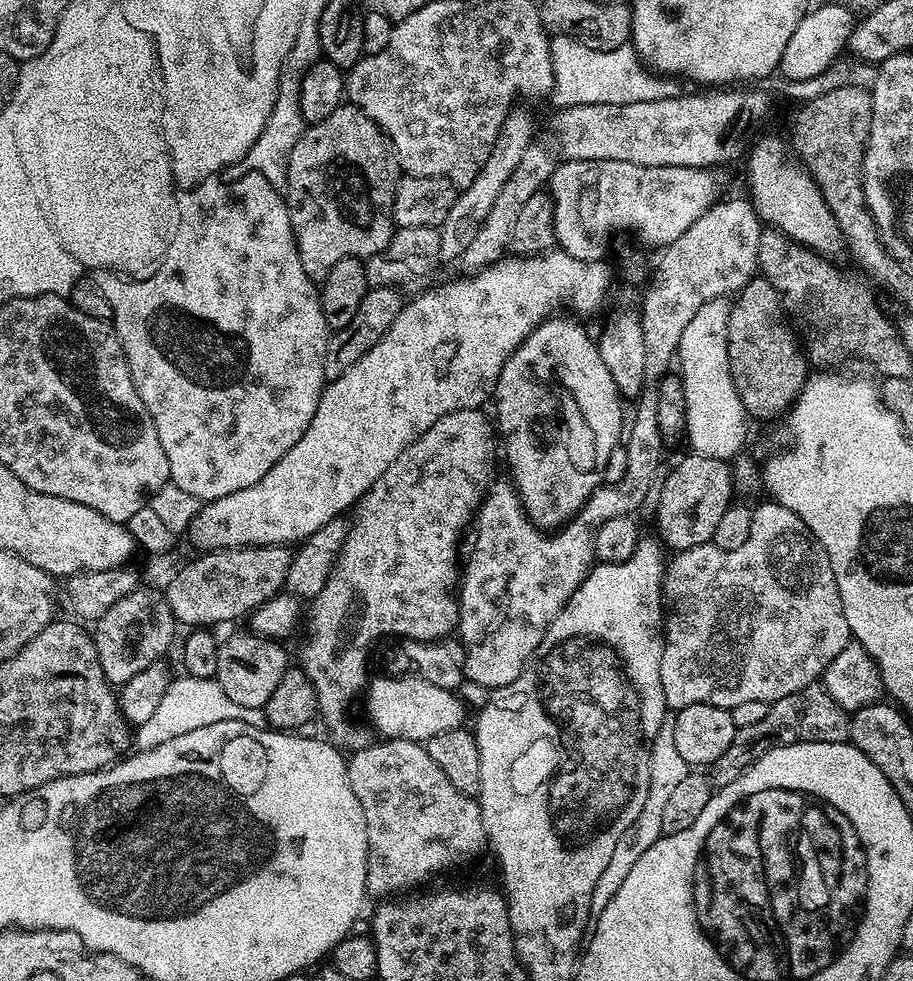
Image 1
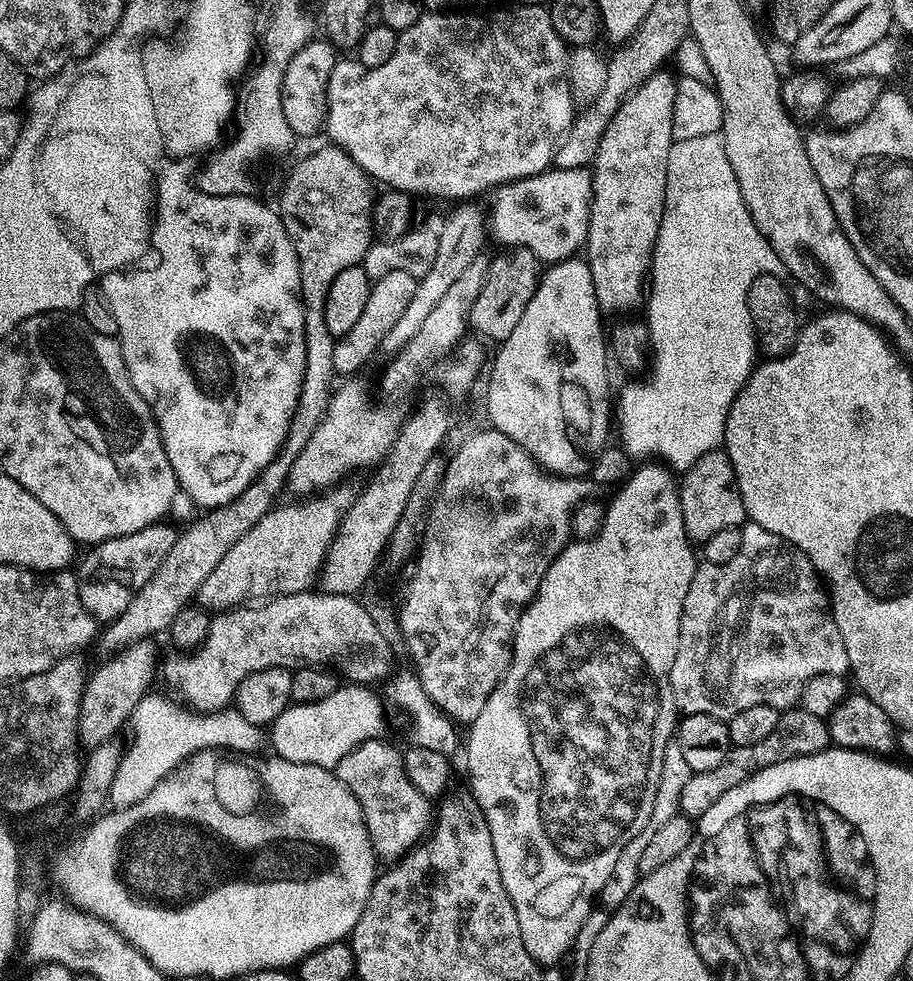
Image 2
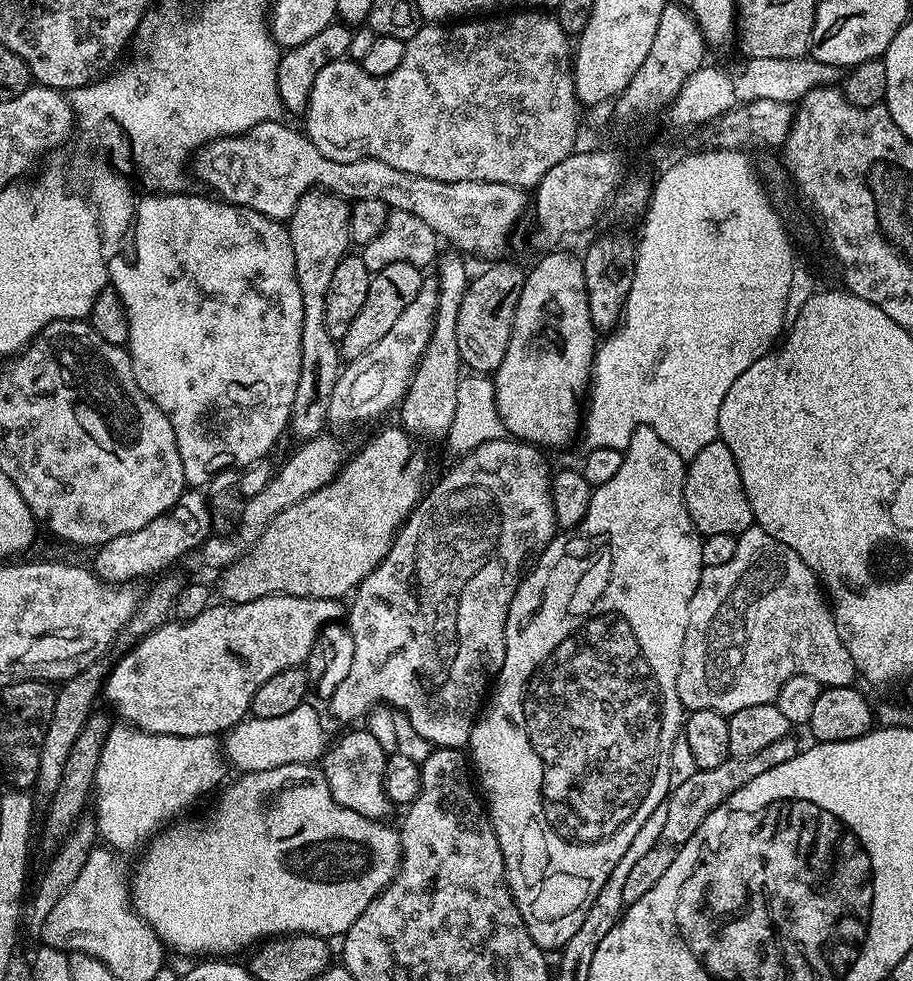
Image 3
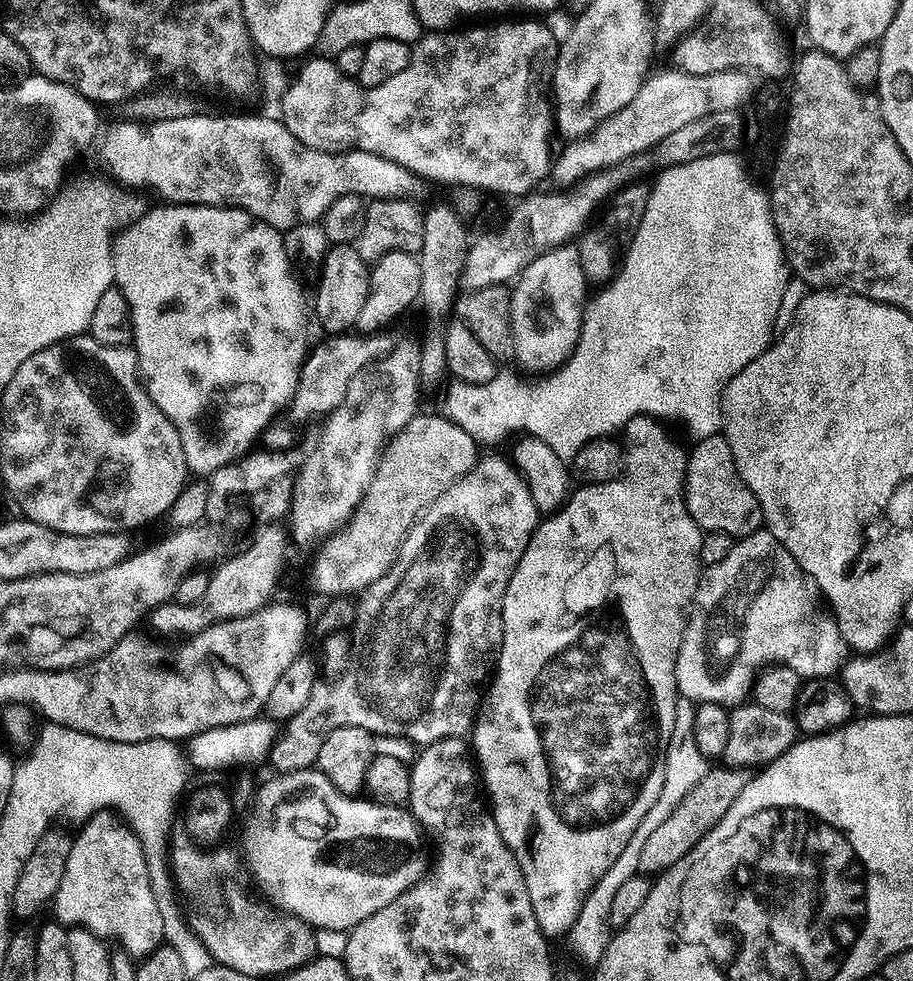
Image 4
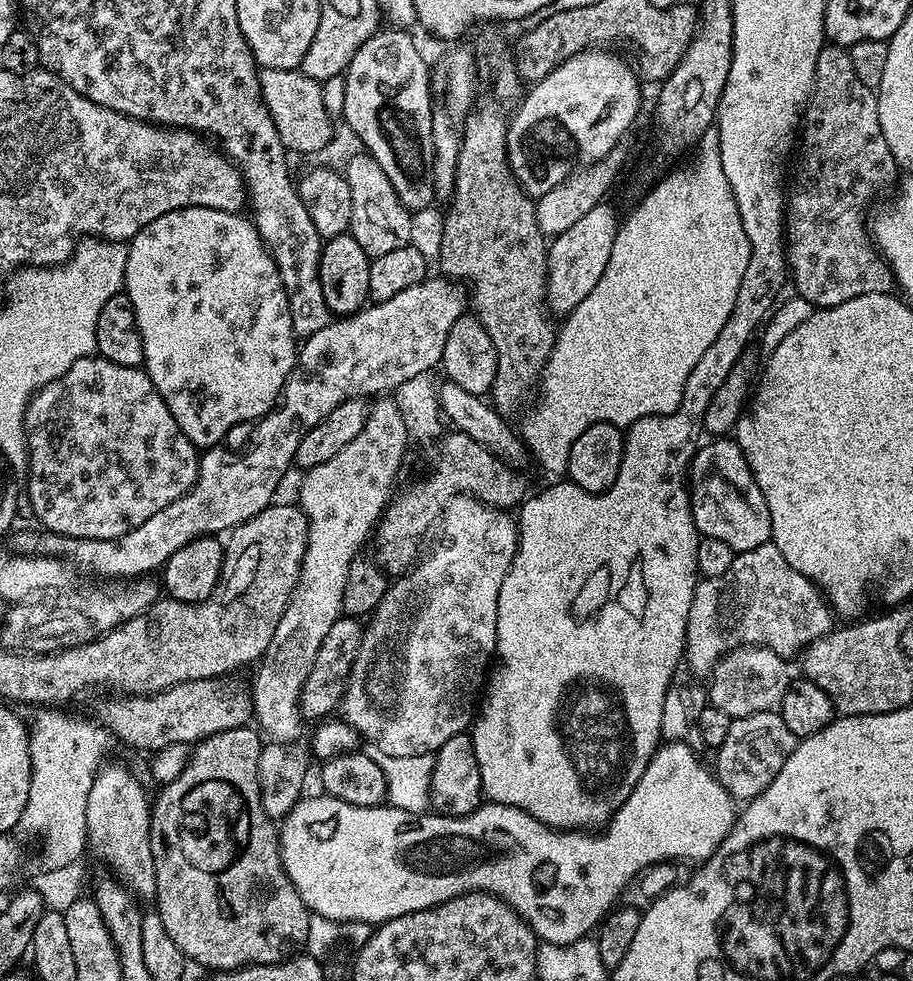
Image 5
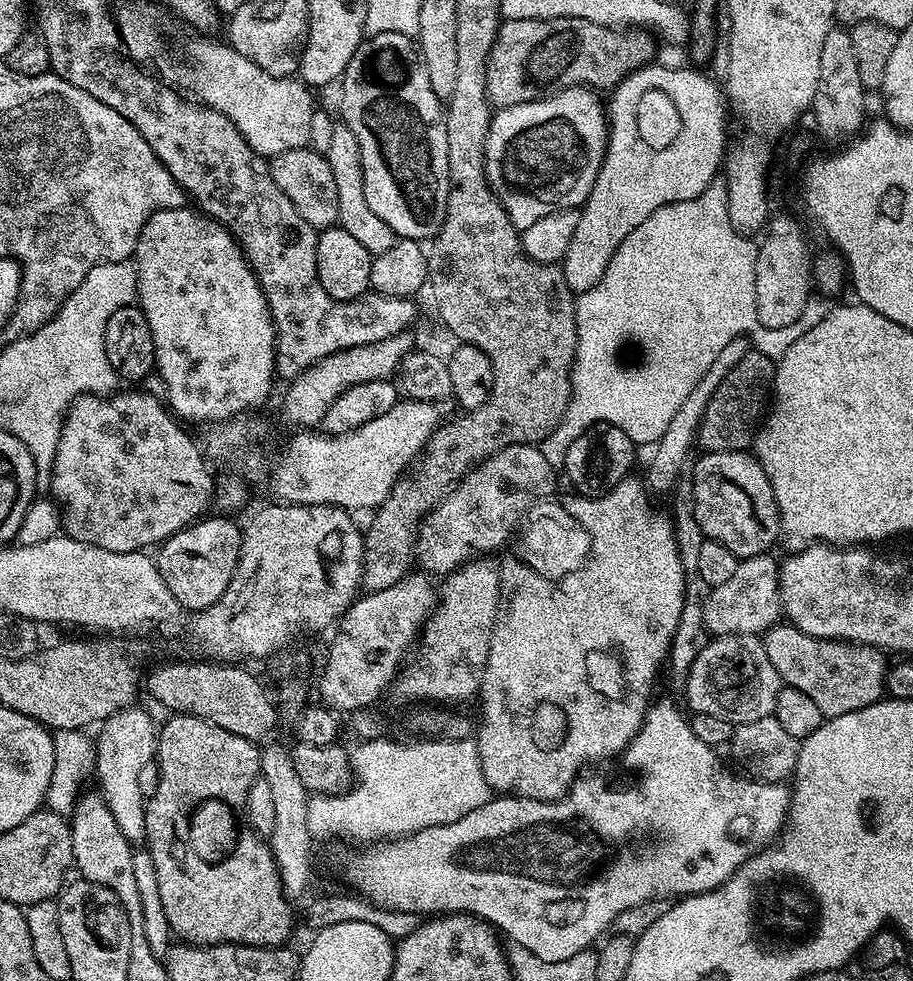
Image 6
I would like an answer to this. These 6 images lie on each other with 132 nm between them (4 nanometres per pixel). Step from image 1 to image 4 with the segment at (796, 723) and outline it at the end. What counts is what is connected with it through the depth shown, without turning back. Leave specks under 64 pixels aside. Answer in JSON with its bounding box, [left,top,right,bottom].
[638,766,745,878]

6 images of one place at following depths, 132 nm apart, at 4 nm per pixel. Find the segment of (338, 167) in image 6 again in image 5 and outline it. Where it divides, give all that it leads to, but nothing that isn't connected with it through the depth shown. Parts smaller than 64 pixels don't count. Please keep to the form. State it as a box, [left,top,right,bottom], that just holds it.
[342,150,413,258]

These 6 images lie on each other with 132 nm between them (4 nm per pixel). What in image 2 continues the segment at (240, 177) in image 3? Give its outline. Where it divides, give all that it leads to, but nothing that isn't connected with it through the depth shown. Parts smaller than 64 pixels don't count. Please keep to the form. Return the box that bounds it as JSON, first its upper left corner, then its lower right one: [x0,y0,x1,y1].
[490,167,592,266]

